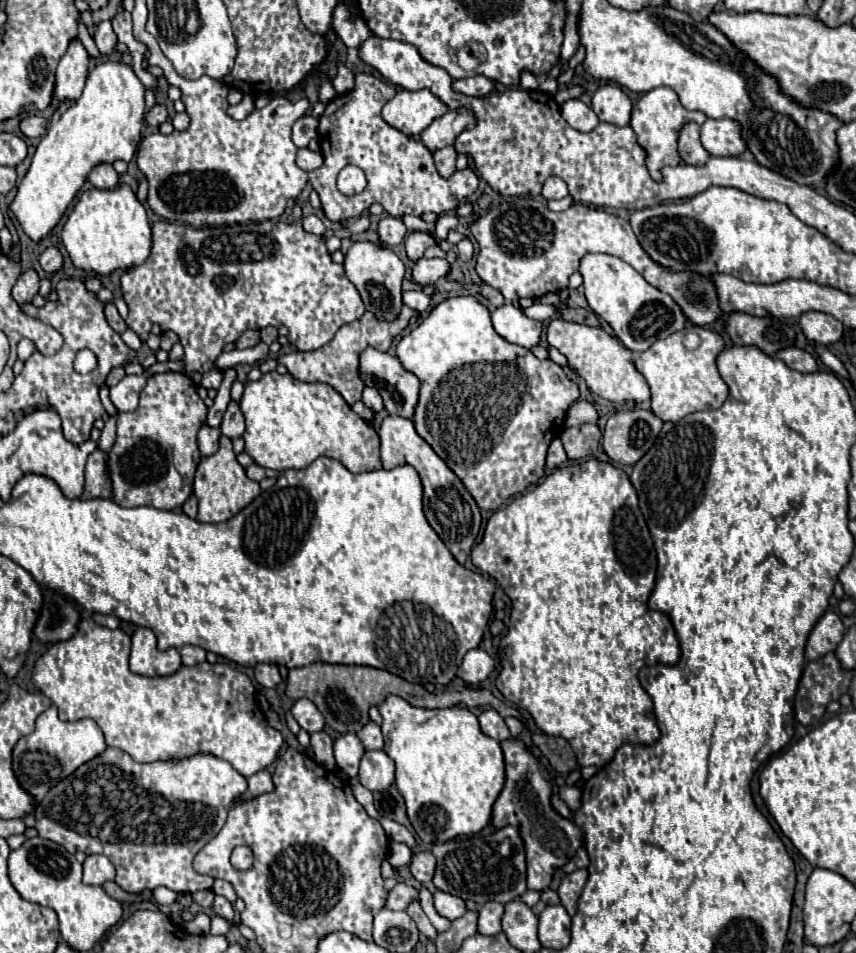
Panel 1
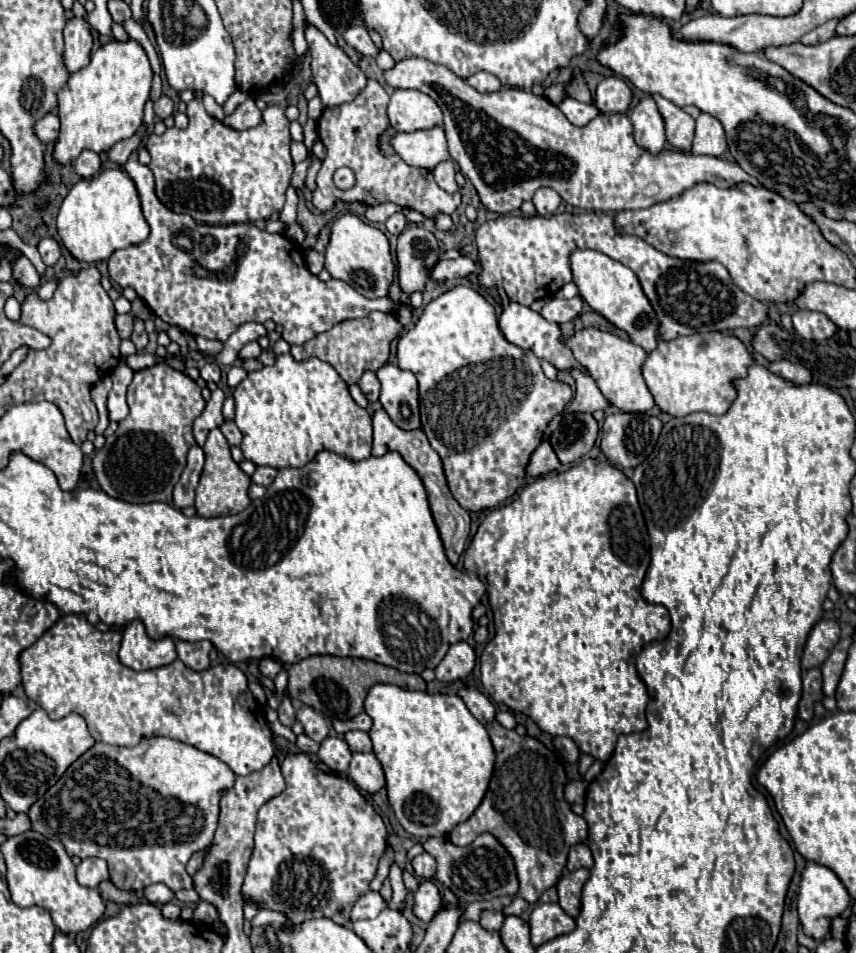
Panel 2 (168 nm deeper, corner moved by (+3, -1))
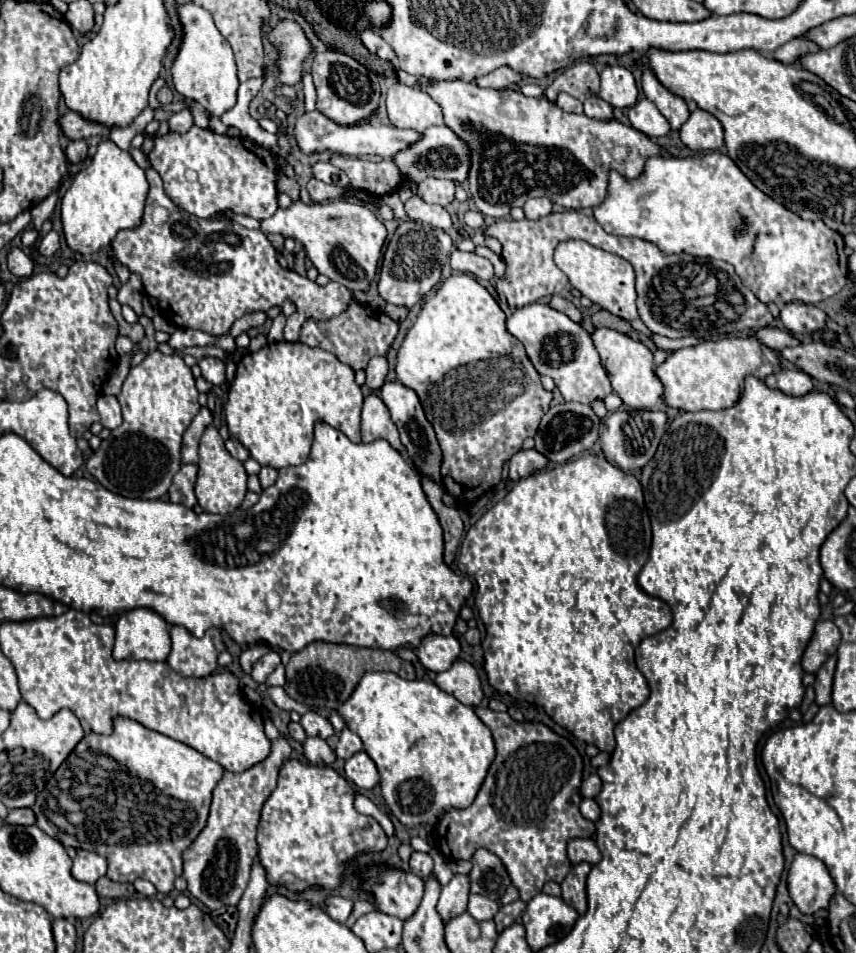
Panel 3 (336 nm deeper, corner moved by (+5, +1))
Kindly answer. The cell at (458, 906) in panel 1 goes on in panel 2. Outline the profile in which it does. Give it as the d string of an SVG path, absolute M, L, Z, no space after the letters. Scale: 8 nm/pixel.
M423 881L419 885L419 891L415 893L413 911L423 923L429 923L435 917L435 911L439 911L439 907L443 907L443 903L445 901L443 901L439 889L431 881Z

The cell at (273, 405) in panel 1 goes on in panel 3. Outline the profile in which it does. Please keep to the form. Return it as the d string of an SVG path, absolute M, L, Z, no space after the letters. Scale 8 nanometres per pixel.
M277 341L277 343L267 343L259 351L247 353L237 361L235 379L229 385L225 421L231 437L243 443L257 463L281 469L289 465L301 465L307 461L313 443L313 425L317 421L325 421L327 425L343 431L353 443L359 443L361 407L363 407L361 387L355 383L355 371L349 365L341 363L333 353L325 349L309 347L299 341L295 343Z

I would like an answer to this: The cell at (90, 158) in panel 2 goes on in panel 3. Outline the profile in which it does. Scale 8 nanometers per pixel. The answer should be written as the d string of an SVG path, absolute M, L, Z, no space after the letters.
M69 141L65 155L71 163L75 163L75 165L81 163L87 157L87 143L85 141Z

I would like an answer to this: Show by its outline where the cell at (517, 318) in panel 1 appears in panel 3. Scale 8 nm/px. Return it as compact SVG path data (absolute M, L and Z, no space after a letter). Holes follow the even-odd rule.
M547 303L525 305L507 319L507 331L523 343L527 357L531 359L539 375L547 375L555 381L565 401L591 405L593 401L603 401L609 393L613 393L609 375L601 365L601 359L599 359L599 353L595 351L591 335L581 325L573 323L565 313L555 311ZM563 335L571 335L573 343L563 341Z

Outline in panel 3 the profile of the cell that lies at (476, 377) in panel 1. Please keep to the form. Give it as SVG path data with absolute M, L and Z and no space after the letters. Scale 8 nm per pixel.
M467 273L451 275L421 307L417 321L407 331L405 341L399 347L395 371L399 383L413 389L421 399L425 415L431 421L443 451L443 485L459 505L471 505L489 493L489 487L495 487L501 481L503 461L517 453L527 437L537 433L539 421L549 411L549 403L553 399L553 395L543 389L539 373L525 355L521 341L507 331L505 313L499 303Z

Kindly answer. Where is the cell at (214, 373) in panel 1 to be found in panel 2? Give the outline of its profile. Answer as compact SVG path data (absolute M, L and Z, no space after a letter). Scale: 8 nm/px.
M207 363L207 365L203 365L199 371L201 371L201 377L203 377L207 383L209 383L209 381L219 383L221 371L219 371L219 365L217 365L217 363Z

